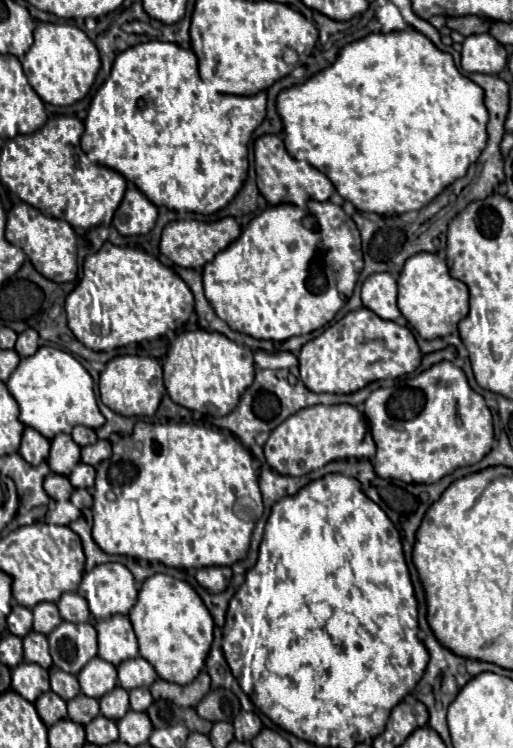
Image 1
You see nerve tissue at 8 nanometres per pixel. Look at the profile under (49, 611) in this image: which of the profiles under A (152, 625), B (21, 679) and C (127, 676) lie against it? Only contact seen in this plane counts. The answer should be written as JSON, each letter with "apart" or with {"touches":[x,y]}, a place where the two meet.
{"A":"apart","B":"apart","C":"apart"}

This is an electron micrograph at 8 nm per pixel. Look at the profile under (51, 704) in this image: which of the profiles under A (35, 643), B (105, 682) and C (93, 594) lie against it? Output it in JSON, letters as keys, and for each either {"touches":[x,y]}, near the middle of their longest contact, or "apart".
{"A":"apart","B":"apart","C":"apart"}

